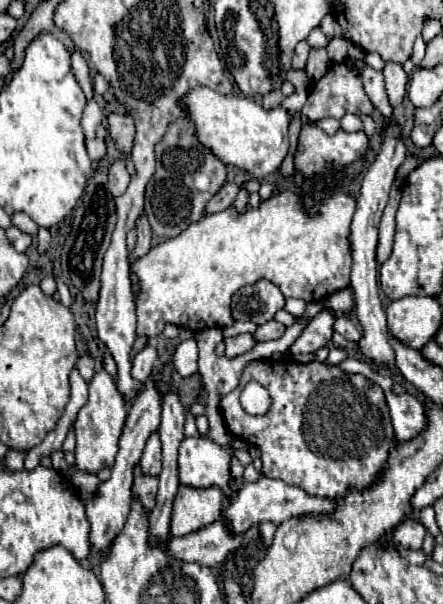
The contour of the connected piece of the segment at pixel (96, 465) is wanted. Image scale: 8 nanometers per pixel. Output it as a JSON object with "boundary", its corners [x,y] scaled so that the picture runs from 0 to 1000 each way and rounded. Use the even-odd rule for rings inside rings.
{"boundary":[[[226,611],[199,634],[199,664],[172,690],[172,776],[221,783],[230,773],[253,773],[266,750],[266,727],[284,697],[284,664],[262,644],[257,627]]]}

